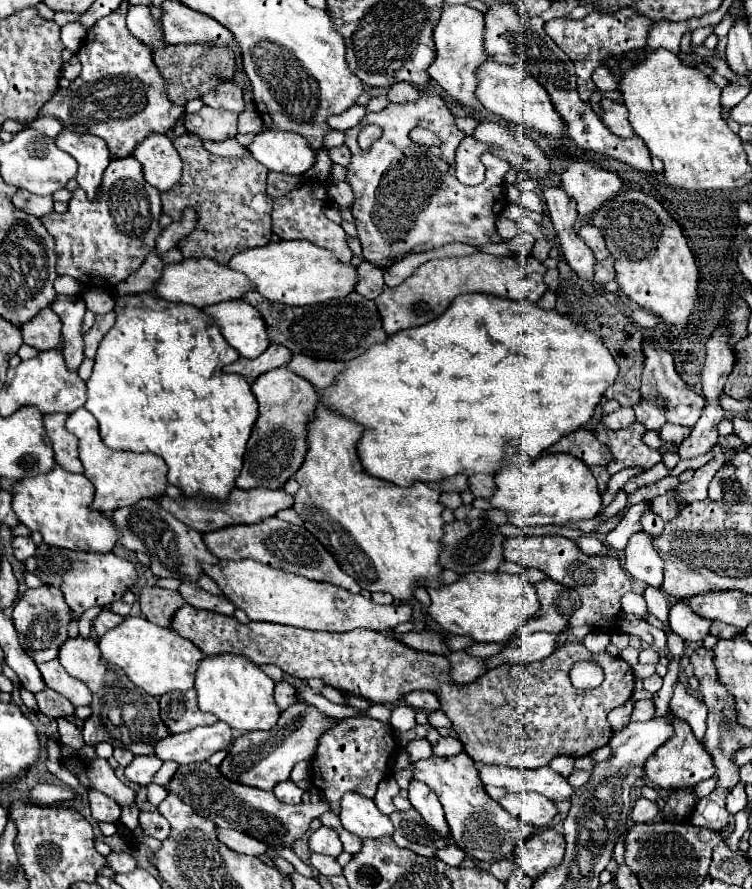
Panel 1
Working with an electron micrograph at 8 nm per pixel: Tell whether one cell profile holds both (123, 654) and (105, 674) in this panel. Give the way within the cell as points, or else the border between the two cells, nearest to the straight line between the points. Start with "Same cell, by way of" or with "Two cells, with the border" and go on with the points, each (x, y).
Two cells, with the border (98, 641), (103, 659), (107, 663), (121, 668), (137, 687), (140, 687), (147, 695), (158, 698)

